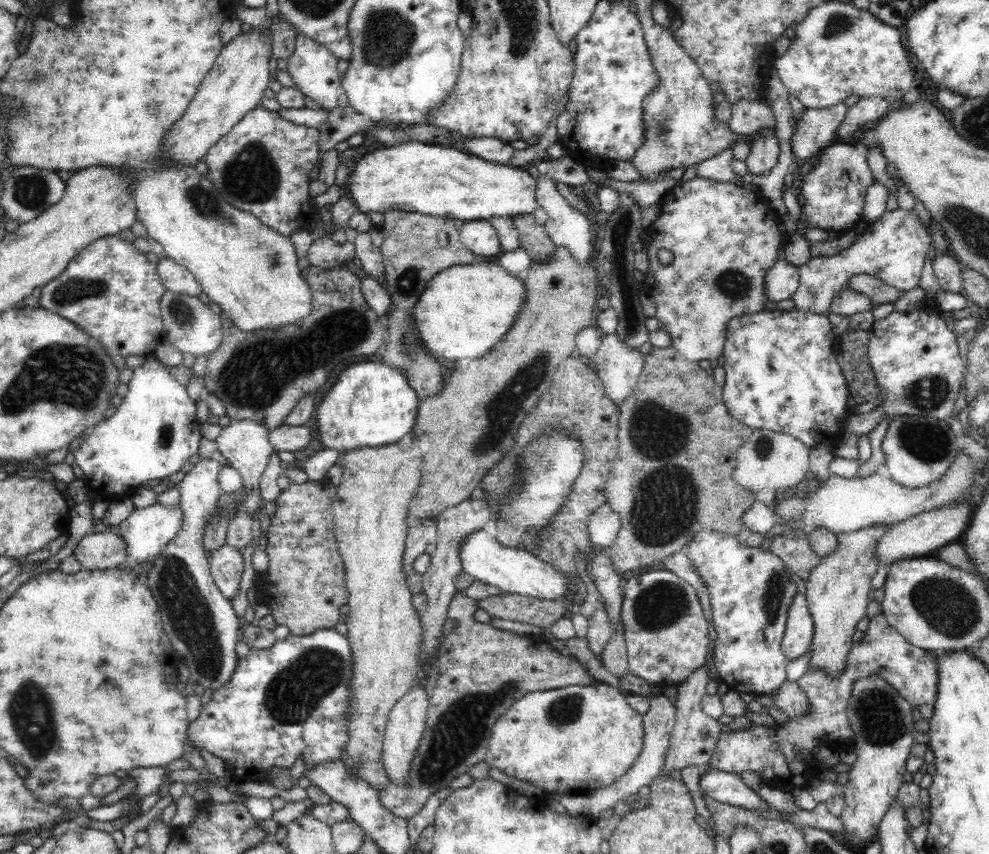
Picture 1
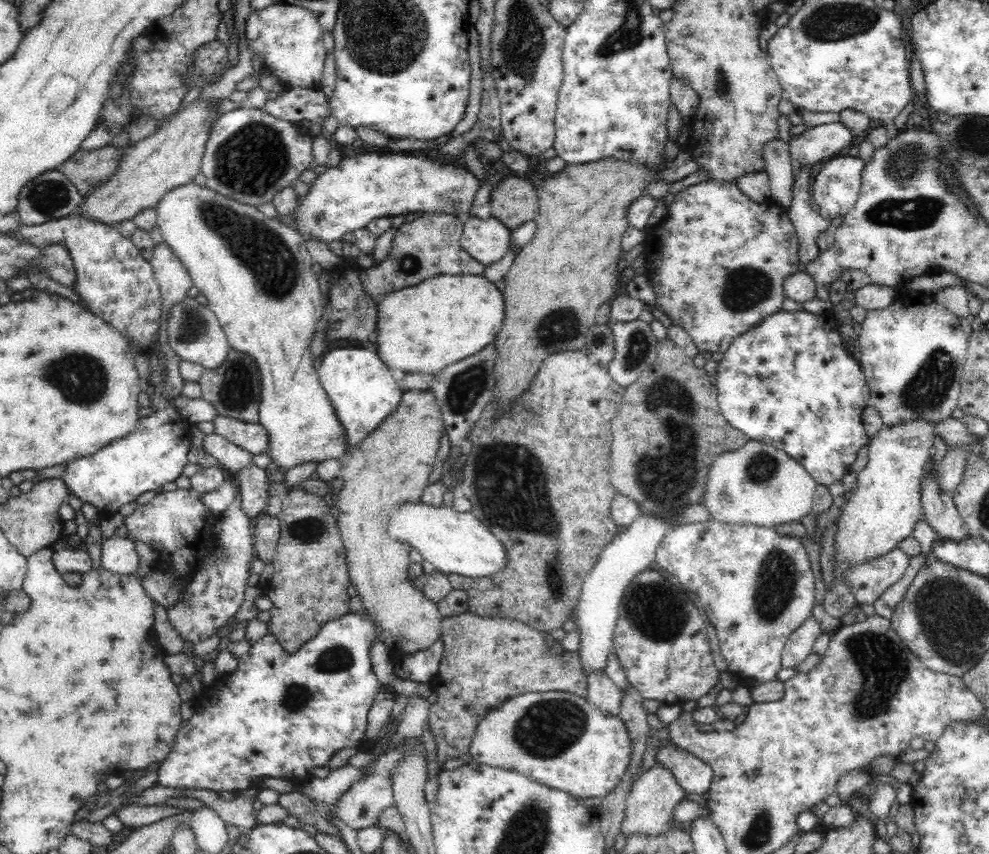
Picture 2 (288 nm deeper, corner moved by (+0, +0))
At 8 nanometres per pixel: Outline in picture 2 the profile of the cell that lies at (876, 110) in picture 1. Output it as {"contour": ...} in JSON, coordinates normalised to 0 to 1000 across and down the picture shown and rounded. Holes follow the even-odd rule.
{"contour":[[[851,143],[841,145],[829,145],[823,148],[807,159],[801,159],[797,164],[799,183],[803,187],[805,199],[819,197],[823,192],[829,192],[831,187],[841,187],[843,180],[847,180],[851,173],[861,169],[861,152],[851,148]]]}

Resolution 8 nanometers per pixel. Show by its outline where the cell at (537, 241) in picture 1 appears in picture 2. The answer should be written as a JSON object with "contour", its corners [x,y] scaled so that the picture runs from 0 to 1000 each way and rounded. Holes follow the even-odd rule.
{"contour":[[[514,206],[497,222],[495,244],[497,255],[504,255],[516,269],[522,269],[544,251],[542,220],[528,208]]]}

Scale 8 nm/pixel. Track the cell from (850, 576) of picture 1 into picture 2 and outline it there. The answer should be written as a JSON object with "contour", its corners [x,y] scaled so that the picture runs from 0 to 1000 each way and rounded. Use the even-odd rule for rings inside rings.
{"contour":[[[934,489],[920,492],[916,496],[894,499],[880,518],[880,539],[870,550],[868,571],[859,581],[857,588],[849,588],[849,607],[845,609],[849,621],[845,628],[845,686],[837,691],[833,714],[841,724],[855,721],[866,703],[851,681],[851,667],[859,660],[870,660],[878,653],[892,651],[908,639],[908,635],[922,625],[924,616],[932,607],[932,562],[936,555],[936,543],[944,534],[944,515],[946,515],[946,494],[938,494]]]}

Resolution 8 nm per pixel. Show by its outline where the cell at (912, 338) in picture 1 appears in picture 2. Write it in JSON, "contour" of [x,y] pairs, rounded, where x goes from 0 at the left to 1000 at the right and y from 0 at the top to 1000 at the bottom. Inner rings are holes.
{"contour":[[[906,349],[904,356],[900,356],[894,363],[880,363],[874,379],[872,379],[872,391],[870,391],[870,429],[874,433],[878,454],[880,454],[880,475],[884,475],[888,480],[888,485],[892,487],[896,499],[906,499],[906,496],[916,496],[920,492],[938,492],[938,494],[946,494],[950,496],[952,492],[961,489],[963,480],[969,475],[969,466],[971,466],[971,445],[973,445],[973,436],[975,436],[975,426],[979,419],[979,405],[981,405],[981,396],[977,393],[977,389],[973,386],[973,377],[971,370],[963,368],[954,356],[950,354],[940,354],[940,356],[916,356],[910,349]]]}

